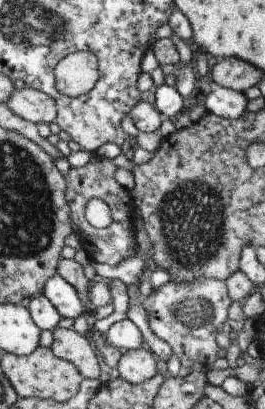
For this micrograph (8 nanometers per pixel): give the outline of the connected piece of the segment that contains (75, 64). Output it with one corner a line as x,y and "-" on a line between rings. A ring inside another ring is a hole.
88,51
66,55
53,70
55,89
67,97
77,97
92,90
97,78
97,58

